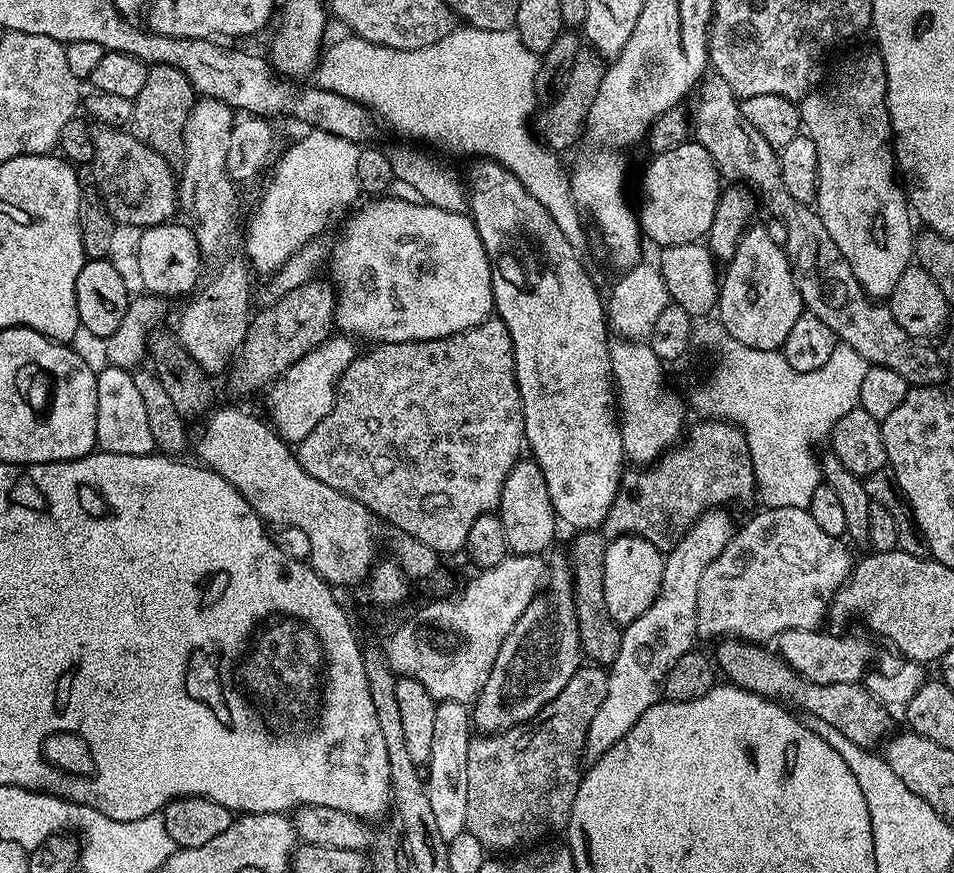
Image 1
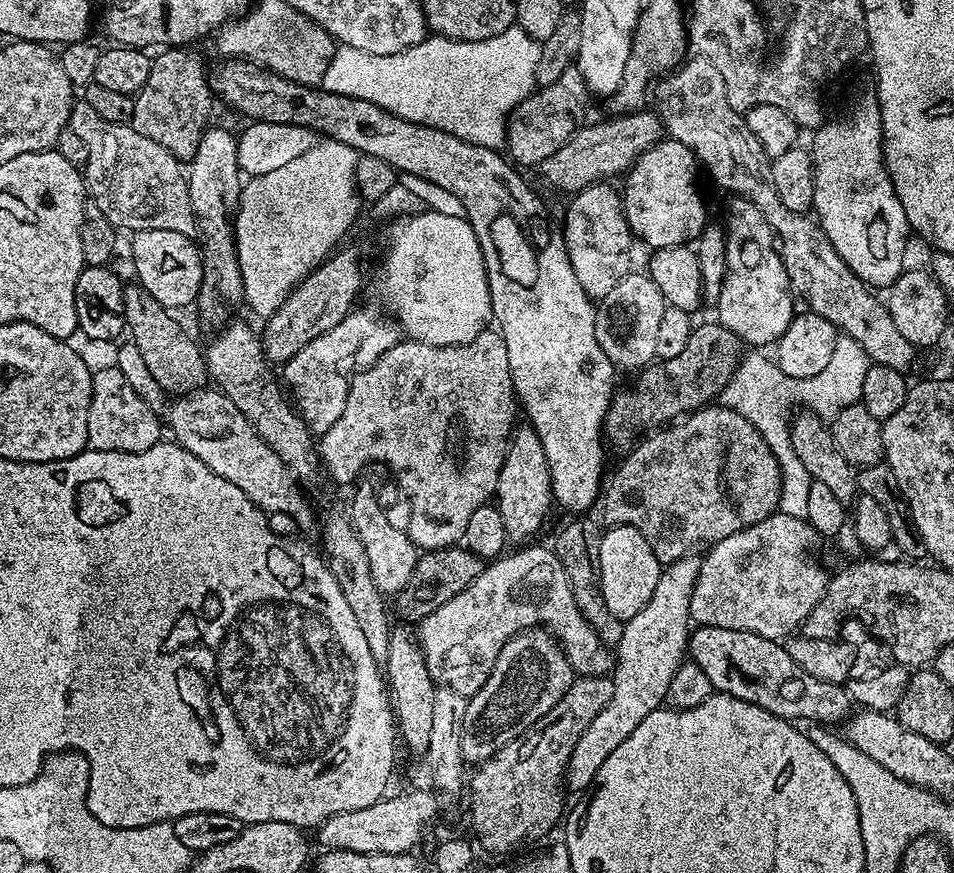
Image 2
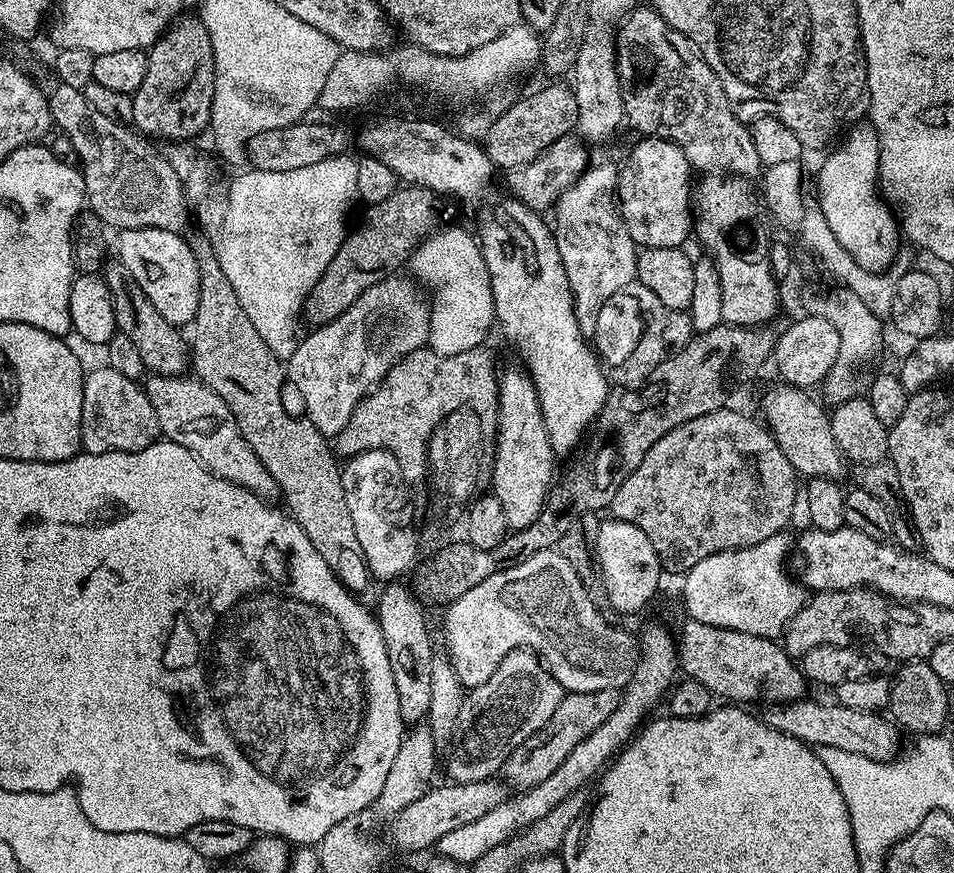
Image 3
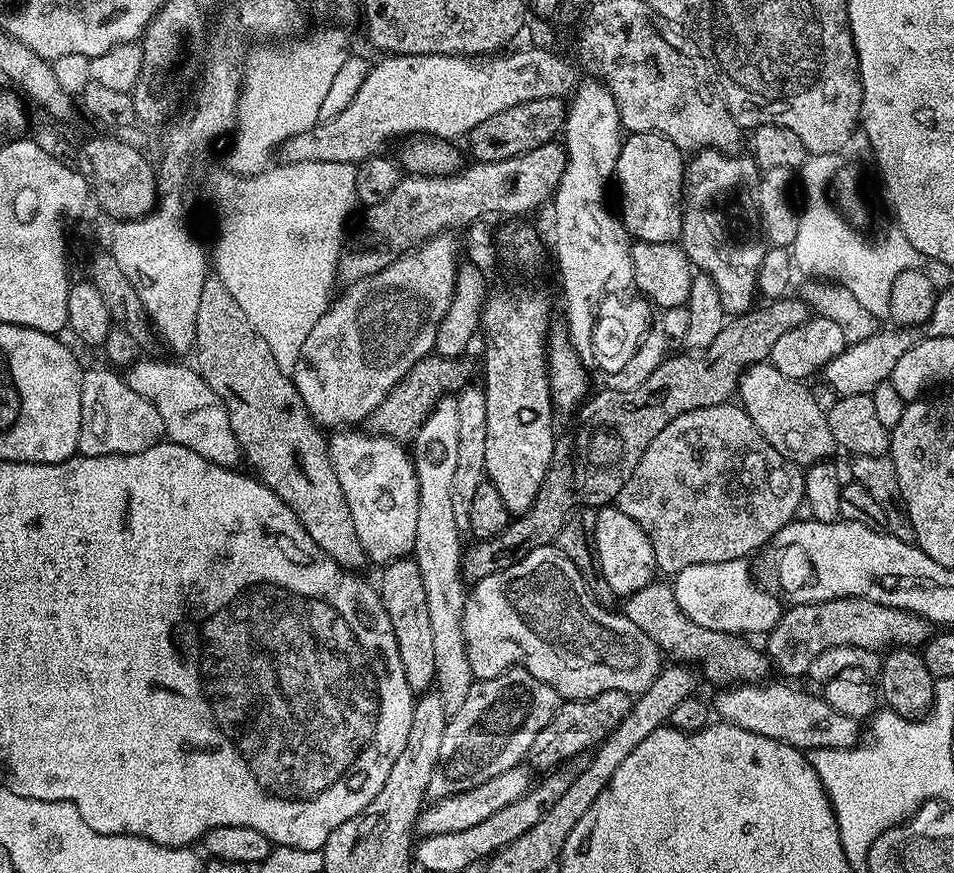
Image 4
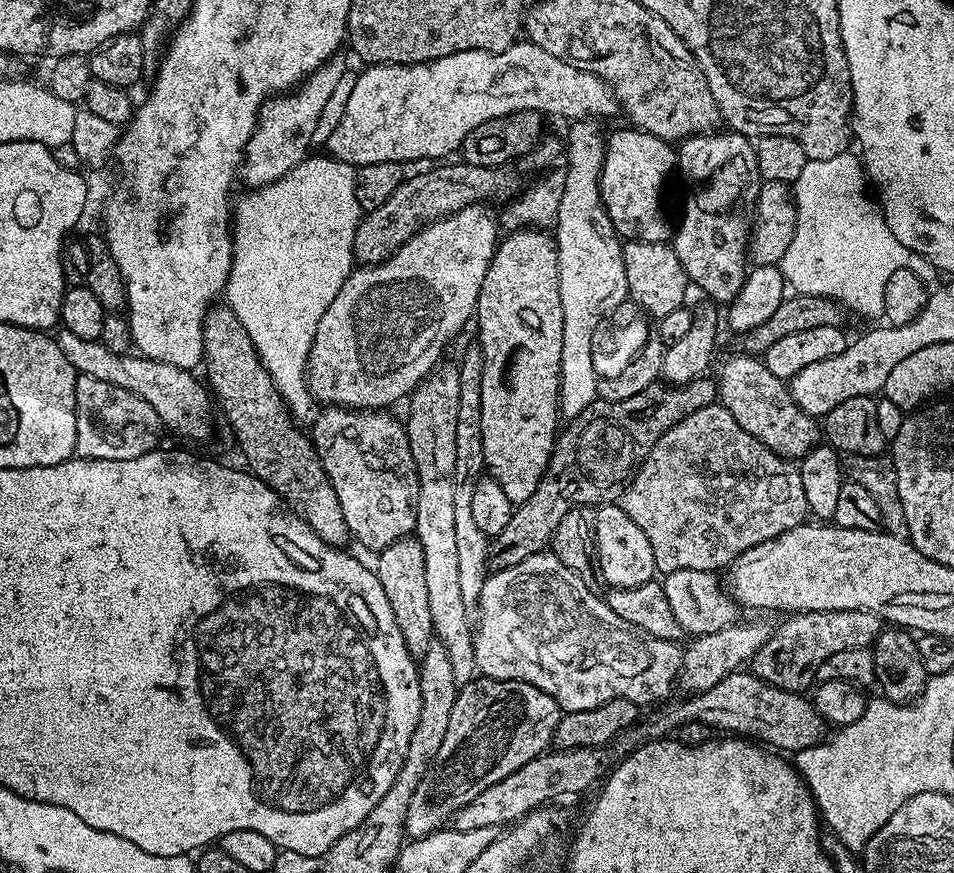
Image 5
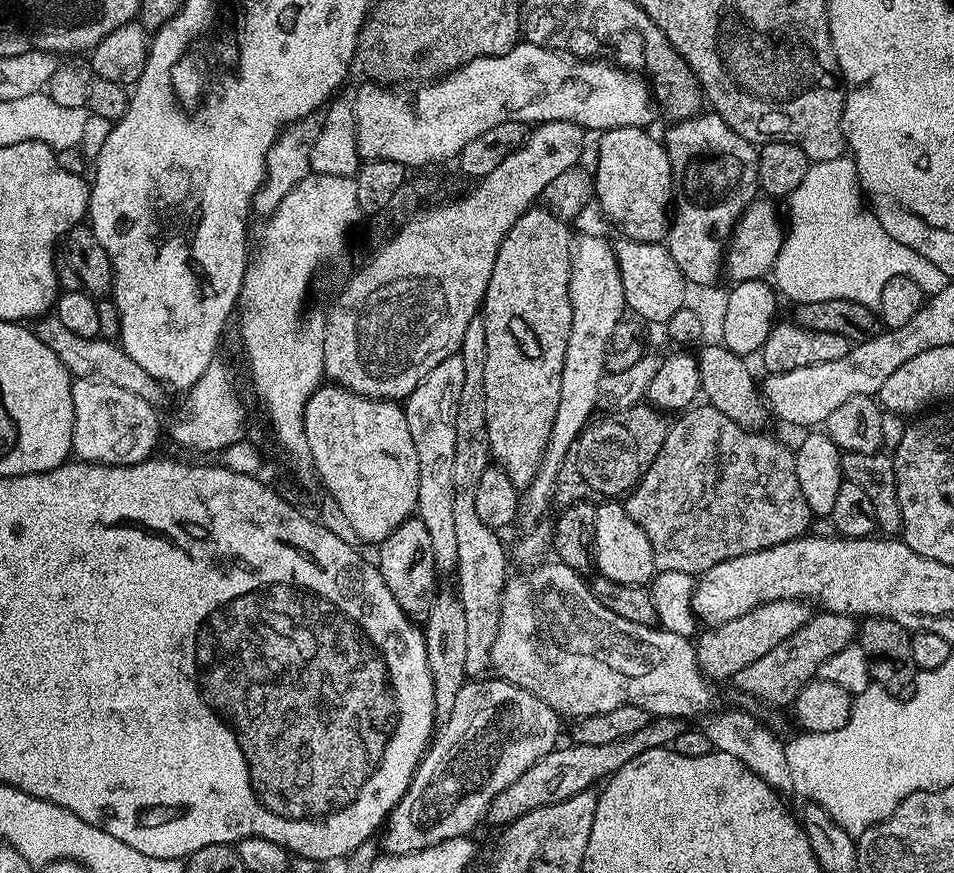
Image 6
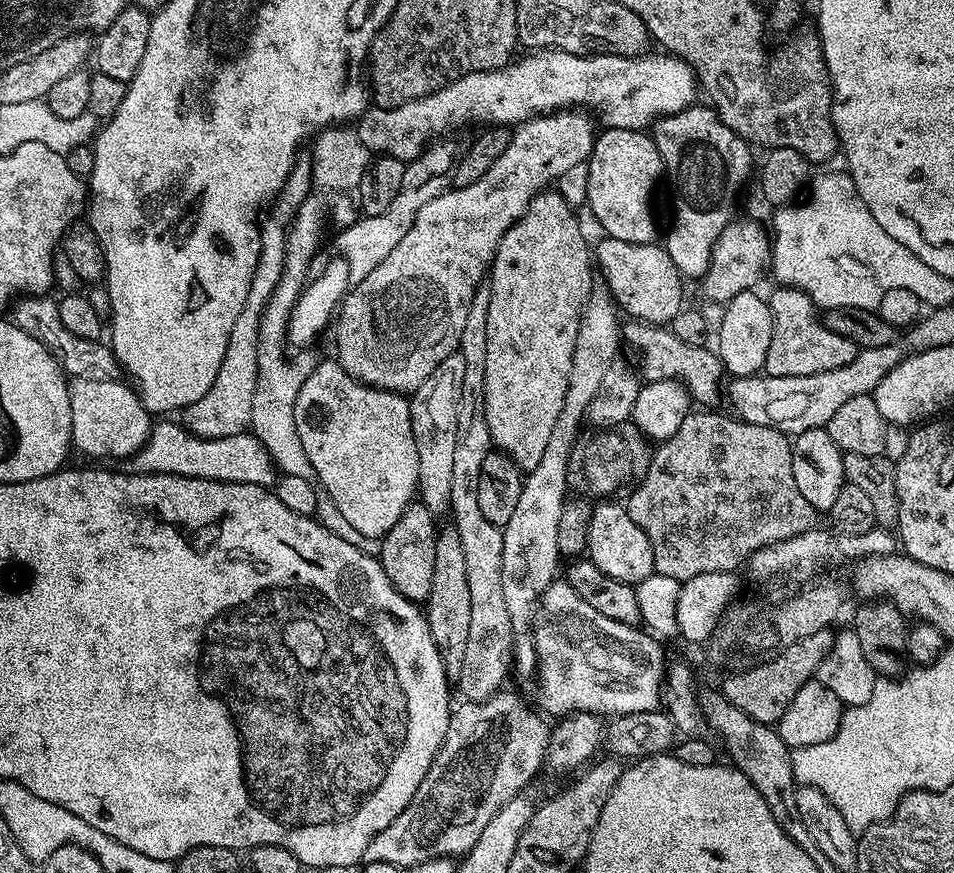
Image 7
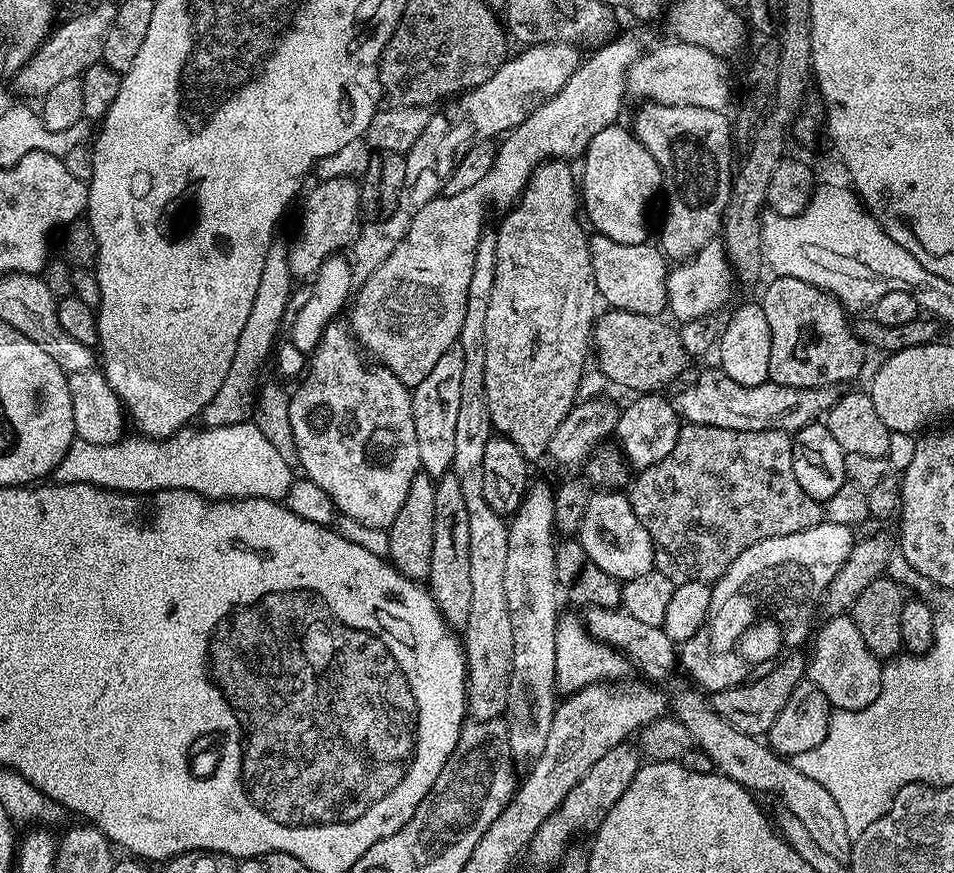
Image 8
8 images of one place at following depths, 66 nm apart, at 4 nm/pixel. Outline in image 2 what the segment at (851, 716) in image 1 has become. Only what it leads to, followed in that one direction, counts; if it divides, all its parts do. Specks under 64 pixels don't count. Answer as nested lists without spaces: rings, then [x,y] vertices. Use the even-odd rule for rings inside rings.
[[[700,626],[688,637],[687,655],[691,663],[702,666],[717,693],[762,706],[762,710],[770,710],[770,714],[784,720],[808,720],[832,726],[835,720],[847,720],[854,711],[844,684],[826,682],[814,678],[814,674],[806,674],[806,670],[790,658],[787,647],[779,640],[762,638],[746,630]]]

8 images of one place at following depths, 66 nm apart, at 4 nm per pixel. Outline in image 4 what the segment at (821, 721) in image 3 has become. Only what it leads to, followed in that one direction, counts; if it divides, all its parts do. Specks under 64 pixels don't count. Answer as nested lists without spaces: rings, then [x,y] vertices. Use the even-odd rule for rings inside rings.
[[[739,682],[731,685],[724,686],[719,689],[720,692],[716,696],[716,708],[714,704],[714,712],[716,712],[721,721],[725,724],[733,724],[734,726],[742,726],[744,730],[750,730],[754,734],[762,734],[764,738],[774,738],[778,742],[783,744],[789,744],[795,748],[801,750],[811,750],[813,748],[854,748],[857,744],[861,743],[862,736],[860,736],[860,728],[862,728],[861,721],[855,720],[854,718],[846,718],[846,714],[838,714],[838,710],[834,710],[834,706],[830,706],[826,701],[824,701],[823,695],[817,694],[816,696],[812,692],[803,692],[800,688],[791,688],[791,683],[780,682],[784,684],[772,684],[773,682],[757,682],[754,684],[741,684]]]

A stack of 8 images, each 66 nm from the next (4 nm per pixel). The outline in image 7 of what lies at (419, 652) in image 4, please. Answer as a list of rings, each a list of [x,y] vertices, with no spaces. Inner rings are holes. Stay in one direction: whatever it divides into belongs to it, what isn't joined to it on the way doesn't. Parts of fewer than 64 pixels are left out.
[[[413,502],[406,506],[402,518],[390,526],[388,533],[380,541],[379,562],[386,570],[386,578],[407,600],[427,601],[430,586],[434,582],[434,550],[438,531],[437,517],[424,503]]]

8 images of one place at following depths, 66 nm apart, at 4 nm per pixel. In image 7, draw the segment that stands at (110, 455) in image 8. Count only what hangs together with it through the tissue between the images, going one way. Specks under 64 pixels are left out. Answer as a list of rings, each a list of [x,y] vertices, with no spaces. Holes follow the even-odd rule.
[[[179,422],[157,423],[144,447],[137,450],[135,456],[131,457],[130,464],[136,472],[178,474],[190,478],[235,484],[272,486],[278,479],[278,469],[273,464],[266,446],[262,446],[262,442],[258,442],[258,438],[252,435],[251,431],[245,430],[228,438],[202,438],[189,432]]]

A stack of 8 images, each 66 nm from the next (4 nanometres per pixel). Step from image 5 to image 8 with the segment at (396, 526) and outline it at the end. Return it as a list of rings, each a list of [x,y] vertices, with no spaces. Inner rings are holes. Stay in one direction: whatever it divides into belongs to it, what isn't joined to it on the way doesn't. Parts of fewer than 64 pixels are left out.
[[[337,318],[325,328],[323,340],[317,345],[310,356],[310,367],[306,375],[299,381],[300,389],[290,396],[290,430],[294,430],[294,446],[296,447],[296,460],[304,467],[303,475],[313,480],[329,495],[335,511],[342,516],[348,516],[354,522],[362,522],[362,526],[374,526],[387,530],[398,518],[398,510],[402,510],[402,502],[406,502],[406,493],[410,491],[410,482],[414,482],[416,473],[421,471],[418,458],[418,437],[414,435],[414,410],[412,409],[412,394],[409,385],[403,384],[388,368],[364,365],[365,357],[358,351],[358,345],[353,339],[351,327],[343,324],[343,319]]]

